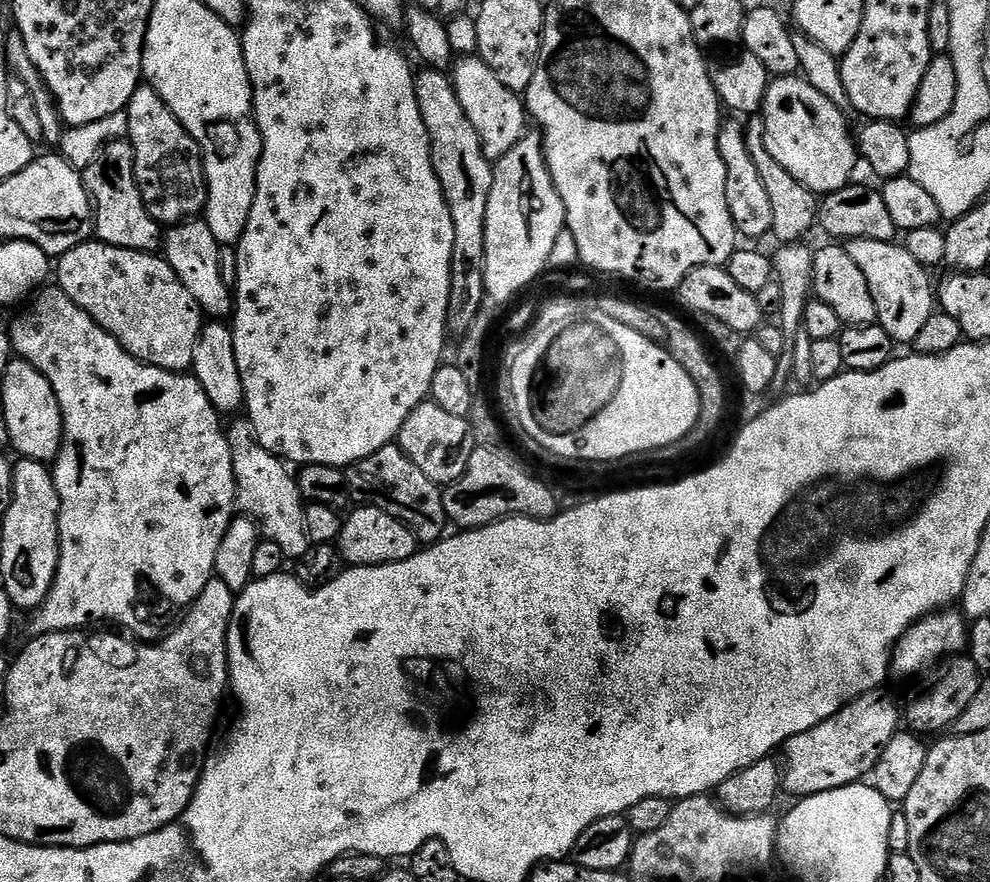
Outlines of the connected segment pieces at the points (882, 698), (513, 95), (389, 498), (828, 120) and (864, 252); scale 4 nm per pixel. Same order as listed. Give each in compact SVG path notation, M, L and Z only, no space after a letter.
M877 690L862 694L845 704L838 714L818 722L818 726L791 736L782 746L783 791L792 798L803 798L847 784L859 784L871 777L878 758L882 758L882 750L886 750L902 724L901 709L900 712L896 709L886 693Z
M476 54L460 56L450 75L458 94L458 102L462 102L462 110L466 110L466 118L470 118L474 130L478 130L486 158L495 162L510 154L510 150L518 146L530 128L528 109L521 93L507 88L498 79L498 74L494 74L494 70L490 70L490 66L486 66L486 62Z
M393 442L382 446L374 454L362 458L346 469L348 495L357 505L371 506L398 518L416 535L421 545L435 544L445 535L450 521L444 509L444 493L441 485L436 484L402 451L399 443Z
M777 76L771 81L766 90L764 107L762 109L764 118L764 145L770 150L770 158L782 166L782 170L790 170L802 186L817 194L837 192L853 183L852 171L858 164L858 144L854 139L854 132L848 129L848 120L845 113L826 94L814 90L810 82L803 76Z
M858 238L847 241L846 251L850 258L854 258L858 270L866 274L866 286L870 286L870 298L874 298L876 307L876 323L884 327L897 345L911 345L938 308L934 284L928 281L929 269L923 268L900 242Z

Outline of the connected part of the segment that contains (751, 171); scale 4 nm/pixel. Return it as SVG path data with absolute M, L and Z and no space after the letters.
M728 119L721 123L718 134L718 154L722 154L722 162L726 162L726 206L730 206L737 233L756 242L759 236L767 237L772 230L774 213L770 206L770 194L766 194L766 185L758 174L758 166L754 166L754 158L750 158L745 125L736 121L739 119Z

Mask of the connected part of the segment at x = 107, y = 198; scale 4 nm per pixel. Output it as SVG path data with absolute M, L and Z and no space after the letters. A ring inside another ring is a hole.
M123 139L104 145L90 166L83 168L84 185L94 209L94 236L101 244L155 253L162 244L162 228L146 210L135 167L131 143Z

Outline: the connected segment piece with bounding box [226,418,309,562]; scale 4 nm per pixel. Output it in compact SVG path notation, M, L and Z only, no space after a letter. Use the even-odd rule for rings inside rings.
M247 418L236 419L240 420L227 425L226 435L234 462L237 509L249 520L256 521L263 539L276 543L284 557L294 562L306 554L309 546L306 526L302 526L306 501L300 495L297 477L288 473L289 465L281 457L270 454L266 446L256 441L252 423Z

